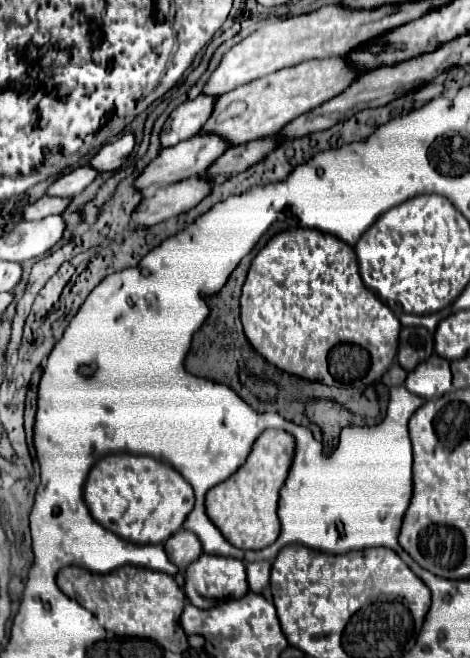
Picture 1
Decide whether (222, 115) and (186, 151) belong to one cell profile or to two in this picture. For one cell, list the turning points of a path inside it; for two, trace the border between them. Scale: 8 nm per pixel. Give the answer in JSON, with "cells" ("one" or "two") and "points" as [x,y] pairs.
{"cells":"two","points":[[199,133],[200,135],[216,134],[217,136],[224,138],[225,142],[227,142],[227,144],[229,144],[230,147]]}

